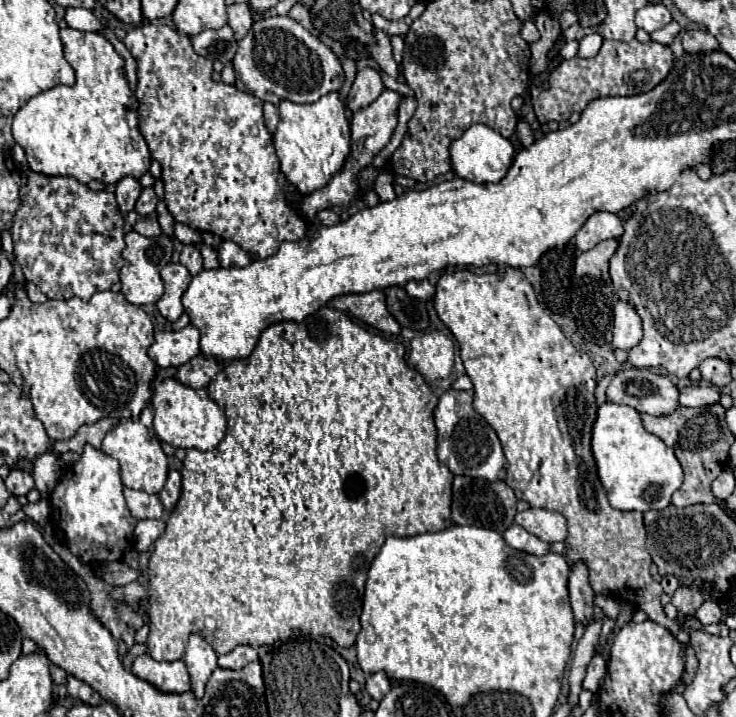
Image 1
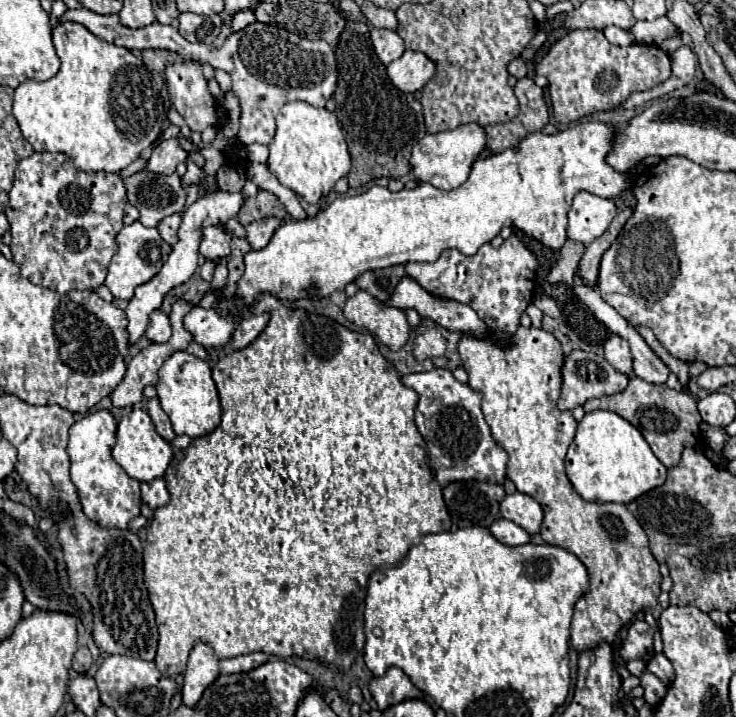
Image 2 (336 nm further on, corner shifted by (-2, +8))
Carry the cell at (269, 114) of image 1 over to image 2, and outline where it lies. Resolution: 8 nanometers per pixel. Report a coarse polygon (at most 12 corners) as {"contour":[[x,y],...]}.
{"contour":[[405,49],[387,65],[399,91],[415,93],[435,75],[435,63]]}

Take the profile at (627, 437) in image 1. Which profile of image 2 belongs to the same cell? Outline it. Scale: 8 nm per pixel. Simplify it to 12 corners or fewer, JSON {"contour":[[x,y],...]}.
{"contour":[[589,411],[565,457],[587,501],[631,503],[667,467],[639,429]]}

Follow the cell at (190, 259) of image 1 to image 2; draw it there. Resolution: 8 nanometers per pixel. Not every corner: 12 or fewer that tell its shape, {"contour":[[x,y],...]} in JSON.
{"contour":[[205,227],[199,253],[219,259],[229,253],[229,237]]}

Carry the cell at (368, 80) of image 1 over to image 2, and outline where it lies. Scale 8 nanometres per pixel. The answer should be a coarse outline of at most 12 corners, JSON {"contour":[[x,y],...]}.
{"contour":[[371,29],[373,49],[383,65],[405,51],[397,31]]}

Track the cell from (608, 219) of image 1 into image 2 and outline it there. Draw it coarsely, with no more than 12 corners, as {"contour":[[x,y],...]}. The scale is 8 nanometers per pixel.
{"contour":[[581,191],[569,209],[567,237],[583,245],[605,233],[617,207]]}

